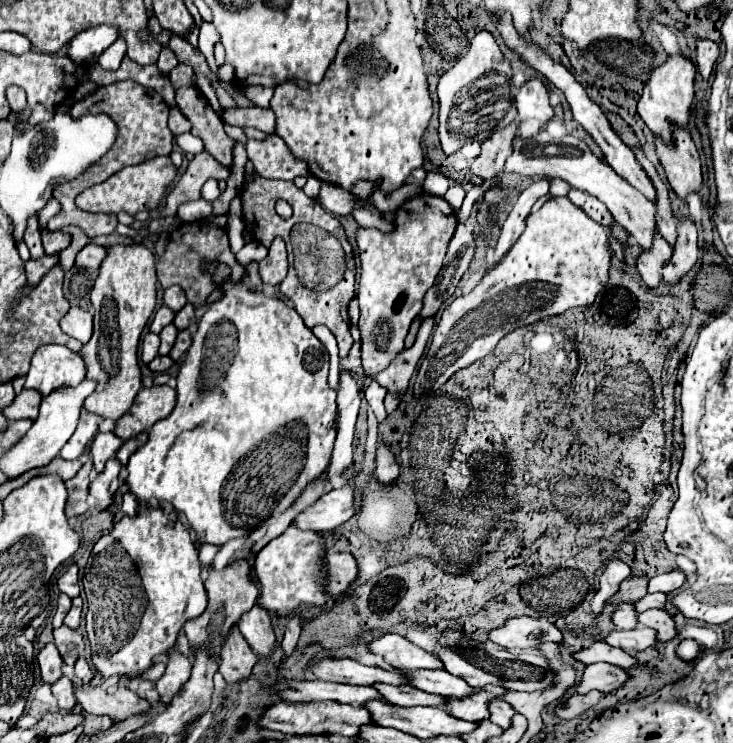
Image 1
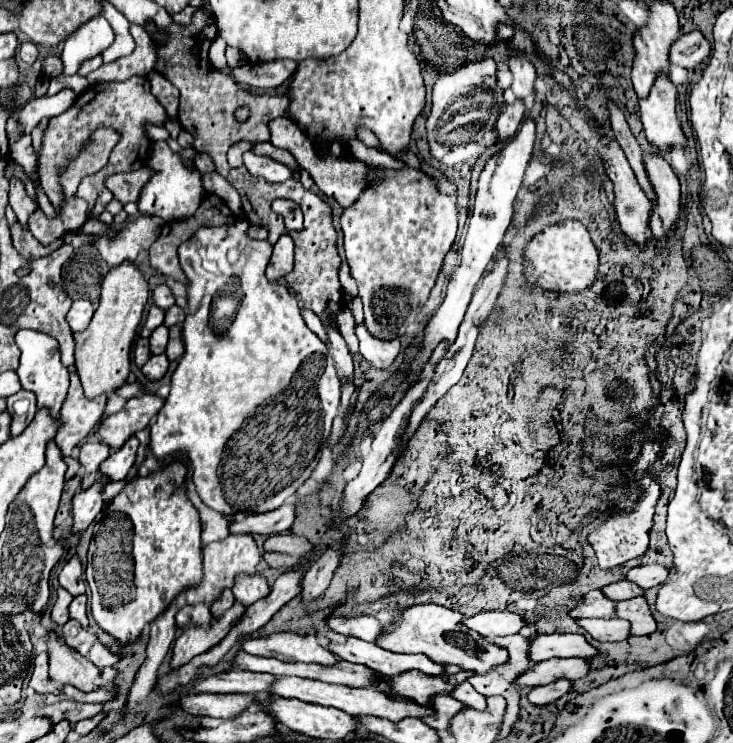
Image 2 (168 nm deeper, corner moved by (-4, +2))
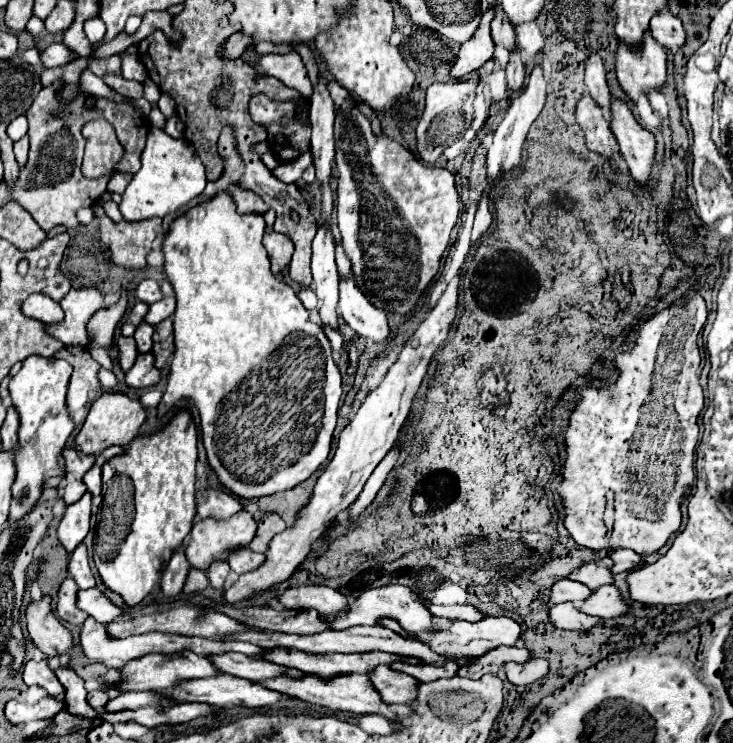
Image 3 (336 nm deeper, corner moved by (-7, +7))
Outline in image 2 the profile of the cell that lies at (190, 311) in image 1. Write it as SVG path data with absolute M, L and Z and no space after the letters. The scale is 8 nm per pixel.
M171 306L171 308L165 310L165 322L163 322L163 324L165 324L167 328L171 328L173 324L181 324L183 318L185 318L185 312L183 312L179 306Z

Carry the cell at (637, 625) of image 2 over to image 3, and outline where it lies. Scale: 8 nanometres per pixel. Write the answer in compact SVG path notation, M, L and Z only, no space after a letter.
M606 585L606 587L596 589L590 601L584 601L580 609L600 619L614 619L614 617L626 615L630 611L630 605L624 601L620 589L616 589L614 585Z

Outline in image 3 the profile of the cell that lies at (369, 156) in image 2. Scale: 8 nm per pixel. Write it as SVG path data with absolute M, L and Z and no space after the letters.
M290 51L284 55L280 55L280 53L260 55L256 65L262 75L278 77L284 85L298 89L302 93L302 97L306 97L306 99L312 97L311 81L308 79L306 67L296 51Z

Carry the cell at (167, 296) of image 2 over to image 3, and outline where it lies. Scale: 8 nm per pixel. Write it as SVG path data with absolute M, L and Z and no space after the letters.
M146 279L146 281L140 281L140 285L136 287L136 297L144 303L156 303L160 301L164 295L160 291L160 285L158 281L152 281L152 279Z

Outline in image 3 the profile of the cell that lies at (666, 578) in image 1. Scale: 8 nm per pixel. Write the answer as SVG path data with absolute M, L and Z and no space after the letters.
M614 549L610 551L610 559L614 561L614 567L612 567L614 573L630 573L638 569L642 563L642 555L630 549Z

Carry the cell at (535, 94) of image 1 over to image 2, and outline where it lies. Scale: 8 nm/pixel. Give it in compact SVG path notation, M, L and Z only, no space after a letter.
M511 54L509 56L509 70L513 72L513 84L511 90L519 100L527 100L535 94L533 82L537 78L537 72L527 56L523 54Z

